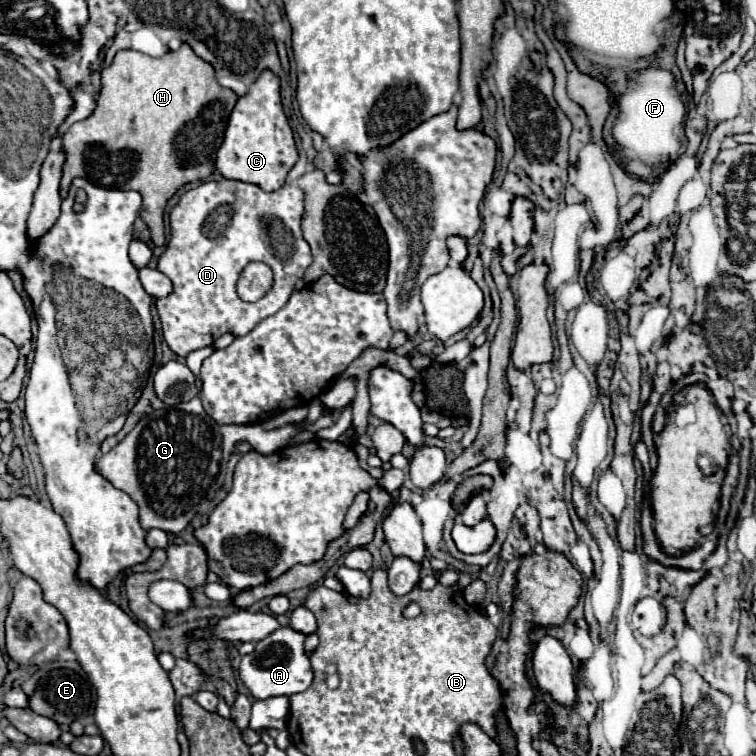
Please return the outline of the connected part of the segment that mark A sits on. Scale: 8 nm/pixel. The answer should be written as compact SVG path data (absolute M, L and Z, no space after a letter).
M278 628L264 640L256 642L252 654L242 656L238 678L242 678L242 682L248 686L250 694L256 700L266 700L274 696L292 696L304 692L312 684L312 668L308 656L304 654L304 640L306 636L300 636L300 632L292 632L292 628Z

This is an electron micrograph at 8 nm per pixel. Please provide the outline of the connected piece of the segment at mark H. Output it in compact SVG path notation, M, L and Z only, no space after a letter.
M182 44L176 52L166 52L162 58L150 58L134 50L118 52L112 64L102 70L102 90L94 112L86 120L72 124L62 136L66 162L62 168L60 198L68 196L70 182L78 176L102 188L136 190L142 196L140 218L148 226L152 242L164 246L164 206L180 186L206 180L212 174L216 148L220 148L228 112L232 112L236 100L238 96L232 90L216 84L214 68L200 60L188 44Z

